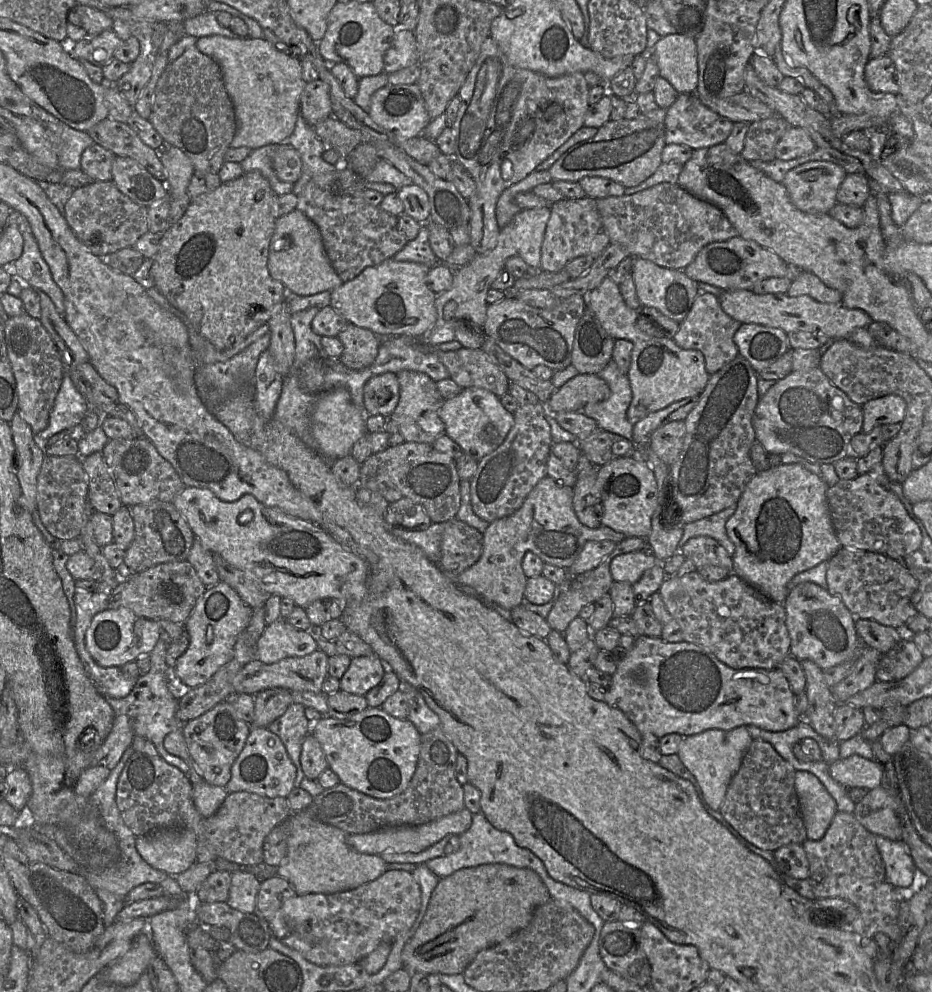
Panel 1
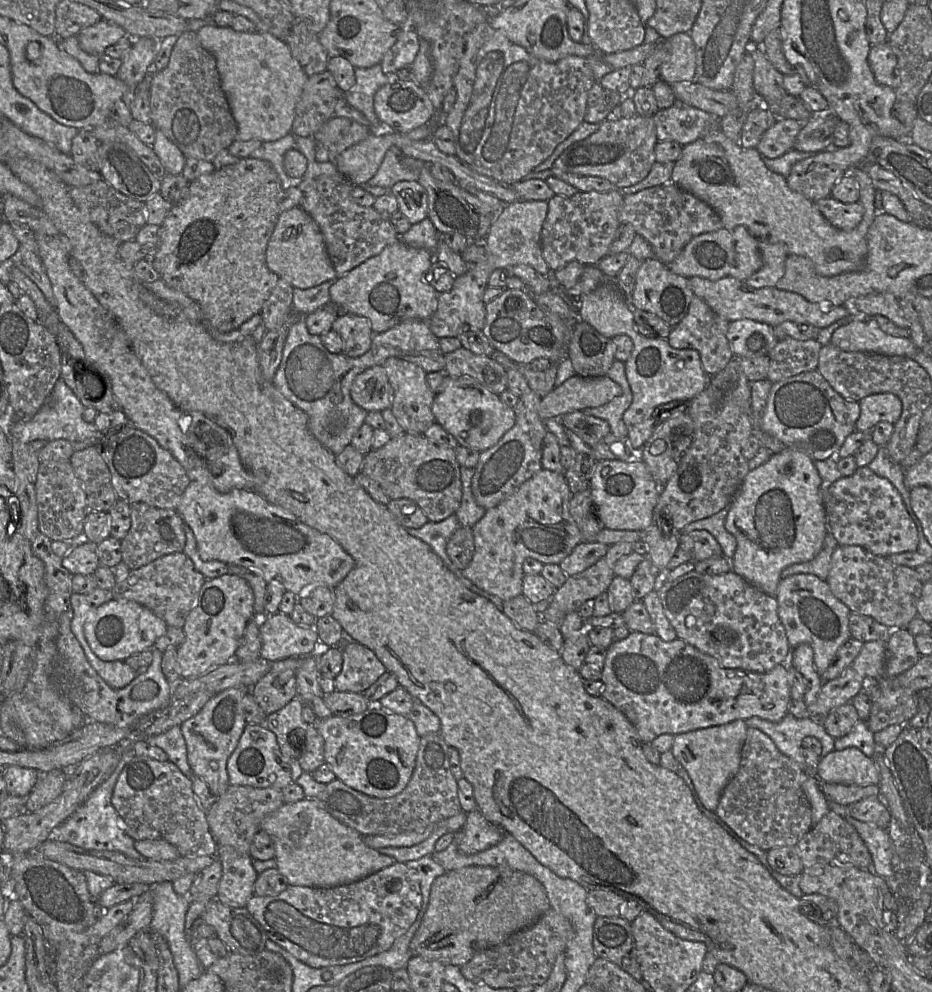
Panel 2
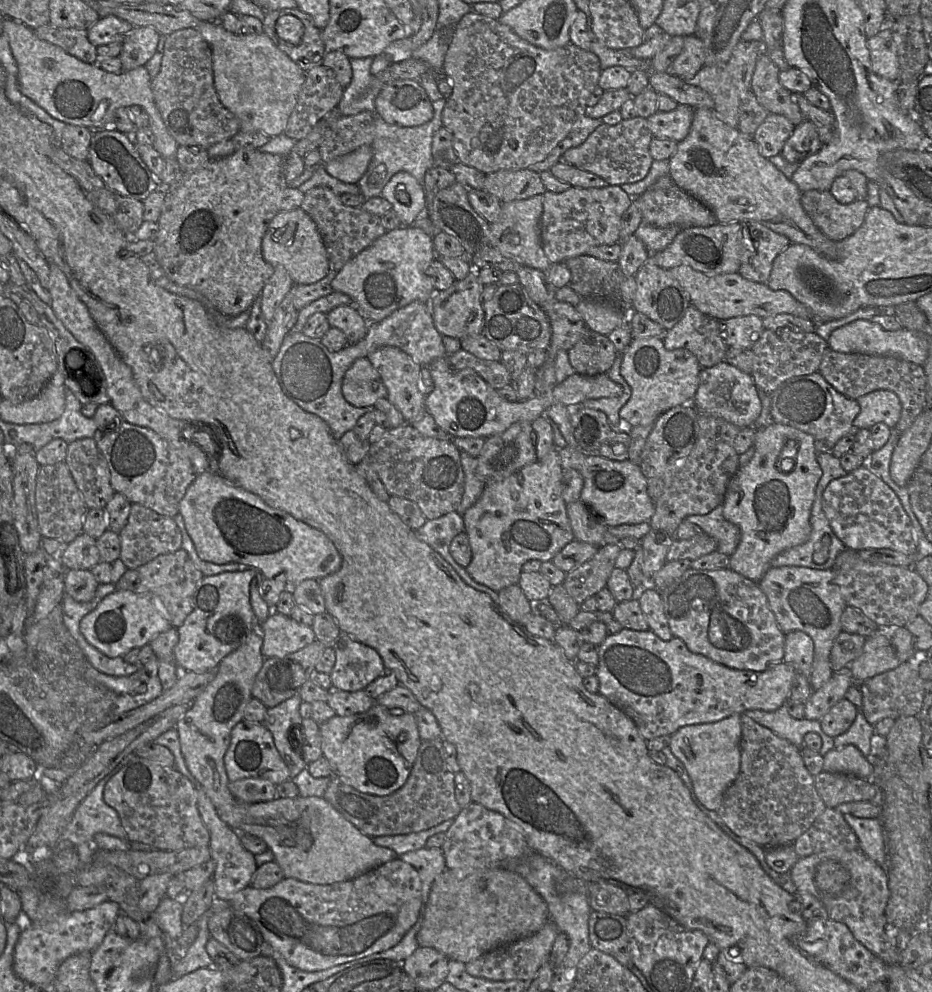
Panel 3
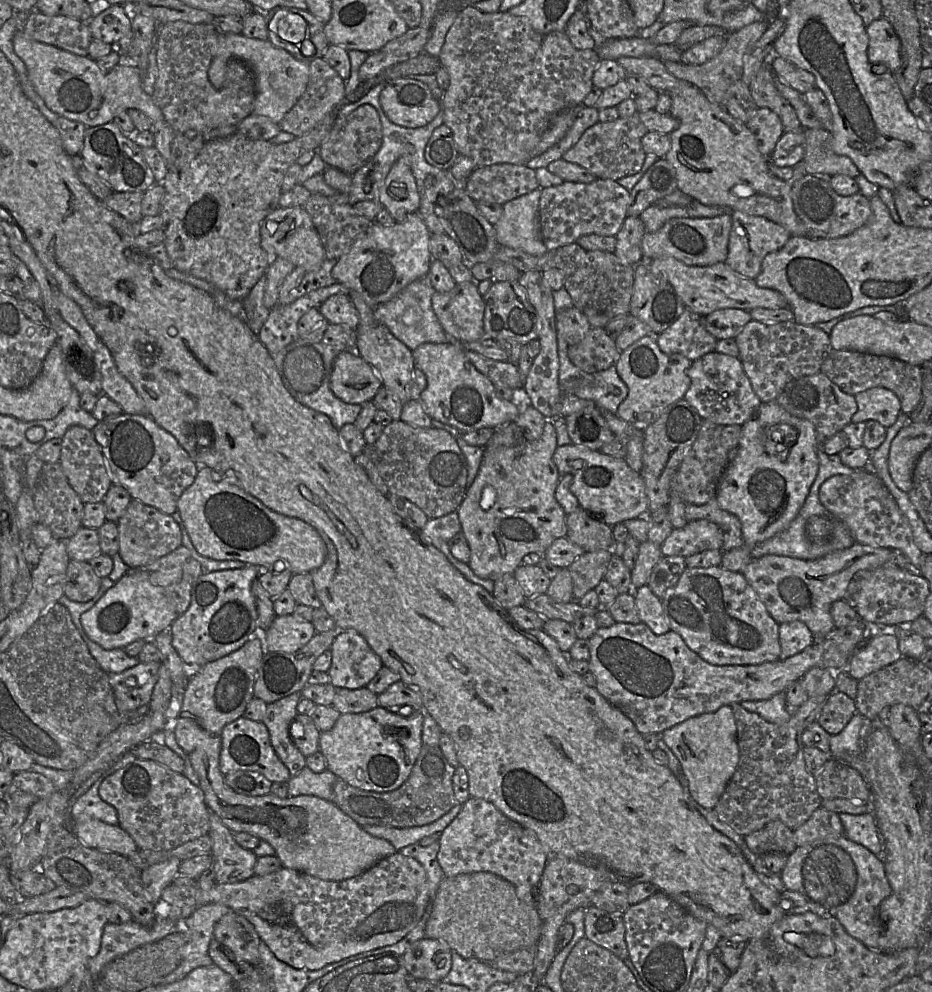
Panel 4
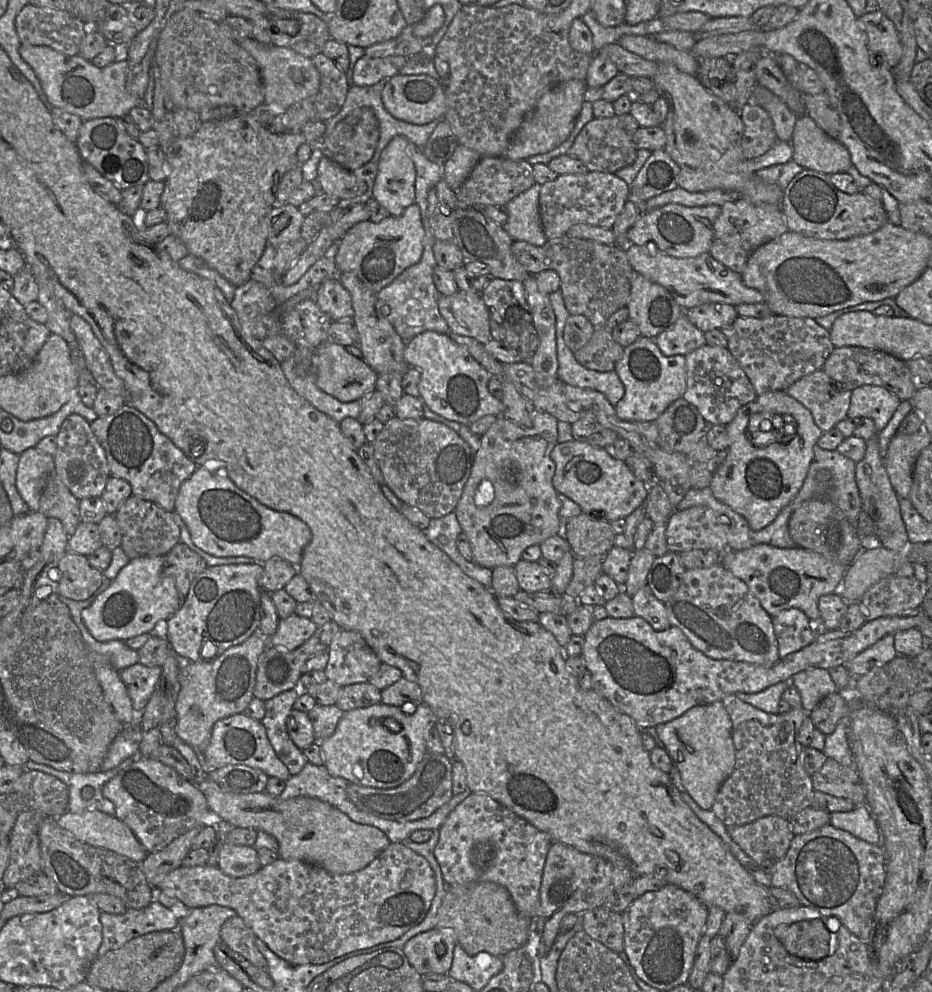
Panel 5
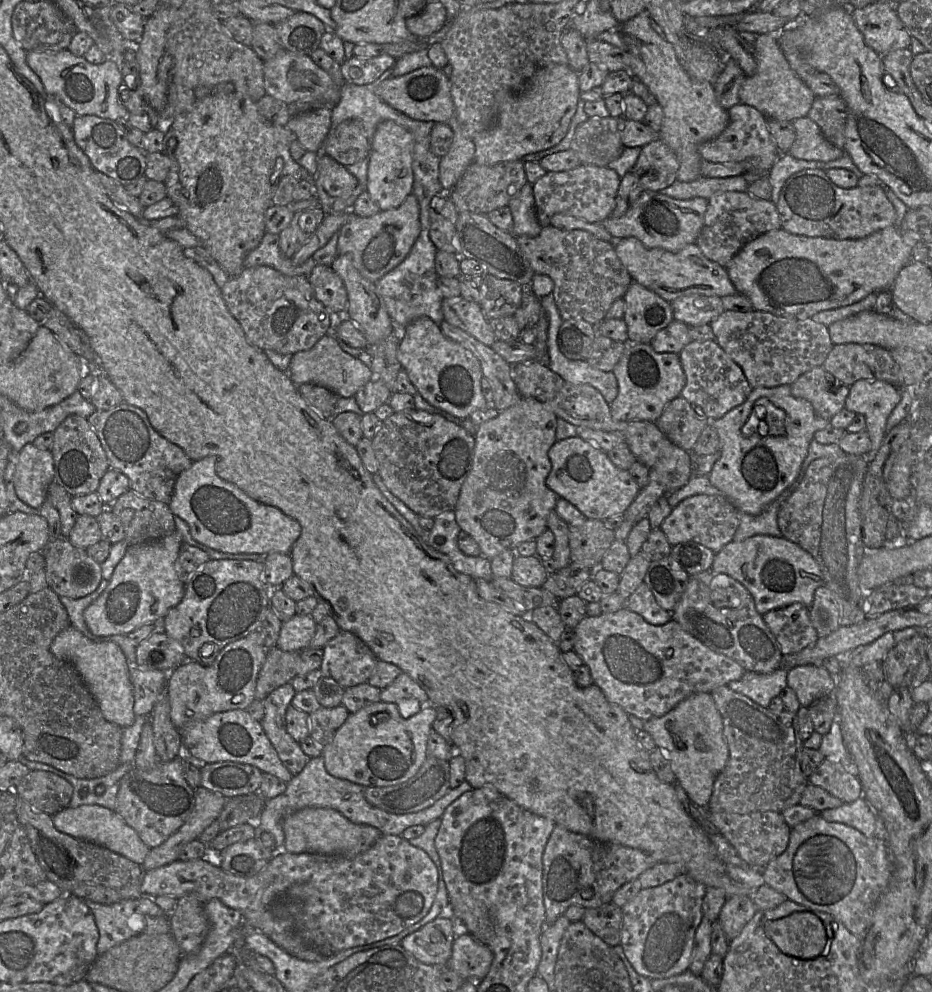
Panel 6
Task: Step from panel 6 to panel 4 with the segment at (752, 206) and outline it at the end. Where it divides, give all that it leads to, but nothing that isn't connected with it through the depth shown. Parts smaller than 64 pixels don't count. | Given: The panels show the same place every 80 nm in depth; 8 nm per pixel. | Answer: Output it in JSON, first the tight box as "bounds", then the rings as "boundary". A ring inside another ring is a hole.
{"bounds":[725,211,791,279],"boundary":[[[730,211],[730,215],[732,228],[725,264],[741,275],[755,279],[761,272],[764,258],[769,253],[780,250],[787,243],[791,234],[781,225],[761,216],[750,215],[742,211]]]}

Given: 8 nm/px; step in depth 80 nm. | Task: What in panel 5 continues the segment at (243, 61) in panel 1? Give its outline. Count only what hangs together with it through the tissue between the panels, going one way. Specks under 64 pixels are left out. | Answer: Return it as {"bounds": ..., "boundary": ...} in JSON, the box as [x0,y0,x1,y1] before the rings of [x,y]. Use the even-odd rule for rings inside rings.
{"bounds":[237,38,320,110],"boundary":[[[252,38],[237,41],[256,61],[264,85],[264,103],[287,110],[290,106],[315,95],[320,87],[320,74],[312,60],[295,51],[275,45],[264,45]]]}

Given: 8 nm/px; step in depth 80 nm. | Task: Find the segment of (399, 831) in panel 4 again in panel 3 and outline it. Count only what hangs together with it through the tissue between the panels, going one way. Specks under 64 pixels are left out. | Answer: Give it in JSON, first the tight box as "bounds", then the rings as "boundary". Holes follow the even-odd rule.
{"bounds":[372,820,453,856],"boundary":[[[446,820],[434,827],[419,832],[402,835],[377,836],[372,838],[376,845],[389,848],[400,856],[409,851],[425,848],[426,841],[432,835],[445,833],[453,820]]]}

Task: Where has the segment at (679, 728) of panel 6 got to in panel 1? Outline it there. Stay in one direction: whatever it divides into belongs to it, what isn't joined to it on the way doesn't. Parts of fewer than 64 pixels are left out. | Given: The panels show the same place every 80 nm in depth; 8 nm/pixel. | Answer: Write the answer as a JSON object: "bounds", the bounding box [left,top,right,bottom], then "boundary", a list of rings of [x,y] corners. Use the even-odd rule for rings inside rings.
{"bounds":[677,726,752,810],"boundary":[[[739,726],[731,730],[708,729],[683,737],[677,755],[697,780],[702,797],[711,809],[720,810],[728,785],[739,770],[752,740],[746,726]]]}

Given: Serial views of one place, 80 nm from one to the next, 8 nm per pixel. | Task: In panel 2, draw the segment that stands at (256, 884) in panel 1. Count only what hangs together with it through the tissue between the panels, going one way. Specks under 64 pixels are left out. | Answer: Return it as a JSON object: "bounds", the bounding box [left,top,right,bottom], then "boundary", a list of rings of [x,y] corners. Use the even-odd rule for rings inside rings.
{"bounds":[216,845,257,908],"boundary":[[[218,845],[216,858],[222,866],[216,899],[228,907],[245,908],[257,879],[252,857],[232,846]]]}

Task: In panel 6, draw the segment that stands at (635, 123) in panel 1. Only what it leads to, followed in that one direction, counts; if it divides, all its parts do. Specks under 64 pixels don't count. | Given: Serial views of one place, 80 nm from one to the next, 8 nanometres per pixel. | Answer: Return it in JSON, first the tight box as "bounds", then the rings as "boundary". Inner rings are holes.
{"bounds":[571,117,626,167],"boundary":[[[592,117],[580,124],[571,149],[582,164],[608,167],[610,162],[618,159],[625,149],[621,130],[626,120],[625,117]]]}

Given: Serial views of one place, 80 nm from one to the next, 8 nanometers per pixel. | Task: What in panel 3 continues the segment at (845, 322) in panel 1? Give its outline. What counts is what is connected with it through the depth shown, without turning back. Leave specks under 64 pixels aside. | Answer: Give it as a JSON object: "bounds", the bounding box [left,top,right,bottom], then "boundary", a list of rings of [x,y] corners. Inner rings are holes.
{"bounds":[667,265,813,321],"boundary":[[[685,265],[667,270],[689,295],[690,303],[703,314],[725,321],[730,318],[755,315],[761,319],[786,313],[813,320],[811,310],[785,290],[772,290],[766,284],[745,279],[739,273],[708,276]]]}

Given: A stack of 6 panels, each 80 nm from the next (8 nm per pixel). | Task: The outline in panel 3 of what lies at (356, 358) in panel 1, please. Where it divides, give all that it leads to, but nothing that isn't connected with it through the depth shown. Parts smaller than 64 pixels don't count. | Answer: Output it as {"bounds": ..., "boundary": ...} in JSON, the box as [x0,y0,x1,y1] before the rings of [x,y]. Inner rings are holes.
{"bounds":[326,306,369,345],"boundary":[[[337,306],[326,315],[330,327],[340,329],[345,334],[349,345],[360,342],[367,335],[369,322],[363,319],[352,306]]]}

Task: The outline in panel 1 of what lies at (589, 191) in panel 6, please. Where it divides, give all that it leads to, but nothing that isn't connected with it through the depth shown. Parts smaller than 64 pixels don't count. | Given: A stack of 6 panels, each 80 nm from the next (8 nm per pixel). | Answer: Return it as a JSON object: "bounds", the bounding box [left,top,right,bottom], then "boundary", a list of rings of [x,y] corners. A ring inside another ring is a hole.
{"bounds":[541,199,610,272],"boundary":[[[562,199],[552,203],[541,249],[541,271],[559,272],[575,258],[598,257],[610,244],[609,236],[598,212],[596,199]]]}

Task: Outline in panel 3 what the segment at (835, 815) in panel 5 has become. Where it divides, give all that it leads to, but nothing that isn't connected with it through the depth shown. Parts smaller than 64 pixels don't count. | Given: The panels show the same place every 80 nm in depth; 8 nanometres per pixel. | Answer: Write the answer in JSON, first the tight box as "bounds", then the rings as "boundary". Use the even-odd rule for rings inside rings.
{"bounds":[842,814,887,870],"boundary":[[[842,814],[844,820],[856,834],[859,849],[887,870],[887,838],[879,818],[857,818],[850,814]]]}

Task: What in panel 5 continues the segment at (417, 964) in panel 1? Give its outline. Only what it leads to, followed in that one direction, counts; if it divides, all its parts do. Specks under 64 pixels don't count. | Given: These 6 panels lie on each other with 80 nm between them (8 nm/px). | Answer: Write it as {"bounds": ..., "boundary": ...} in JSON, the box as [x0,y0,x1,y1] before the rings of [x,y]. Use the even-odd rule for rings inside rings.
{"bounds":[435,881,530,958],"boundary":[[[490,881],[471,885],[447,885],[435,928],[451,934],[455,945],[460,945],[471,956],[488,952],[502,958],[530,939],[529,920],[517,911],[507,889]]]}

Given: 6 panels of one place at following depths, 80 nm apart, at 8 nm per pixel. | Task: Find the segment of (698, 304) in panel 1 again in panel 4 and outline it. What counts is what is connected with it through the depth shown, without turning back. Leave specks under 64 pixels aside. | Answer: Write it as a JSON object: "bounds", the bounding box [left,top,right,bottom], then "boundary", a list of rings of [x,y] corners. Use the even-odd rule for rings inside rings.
{"bounds":[654,308,718,361],"boundary":[[[687,308],[669,328],[654,338],[663,353],[682,354],[691,361],[716,352],[718,341],[705,328],[702,316]]]}

